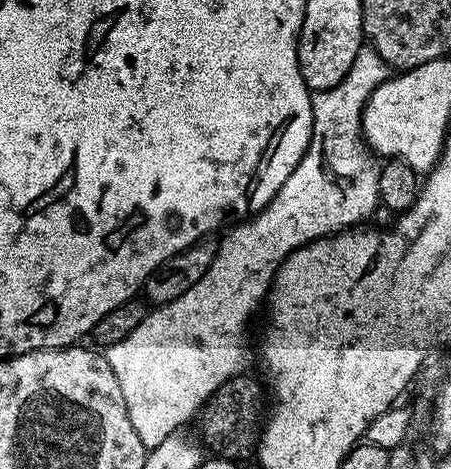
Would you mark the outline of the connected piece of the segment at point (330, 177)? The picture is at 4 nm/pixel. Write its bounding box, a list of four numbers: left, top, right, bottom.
[104,47,391,451]

